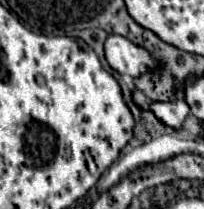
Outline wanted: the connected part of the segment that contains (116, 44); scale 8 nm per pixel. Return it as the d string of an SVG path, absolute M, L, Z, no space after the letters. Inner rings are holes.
M108 36L106 44L104 44L104 52L106 52L108 64L122 76L124 74L128 74L132 78L142 76L140 66L146 66L150 72L160 70L160 64L156 64L156 60L152 60L152 56L148 56L146 48L136 46L134 42L130 42L124 36Z

